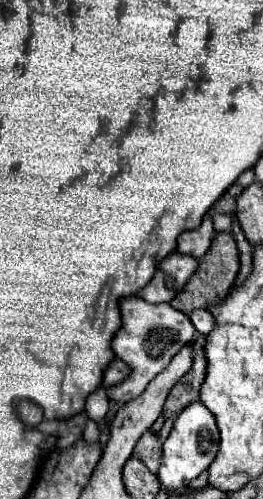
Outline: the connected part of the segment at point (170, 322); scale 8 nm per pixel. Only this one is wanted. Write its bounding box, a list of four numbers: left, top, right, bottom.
[107,296,195,402]

